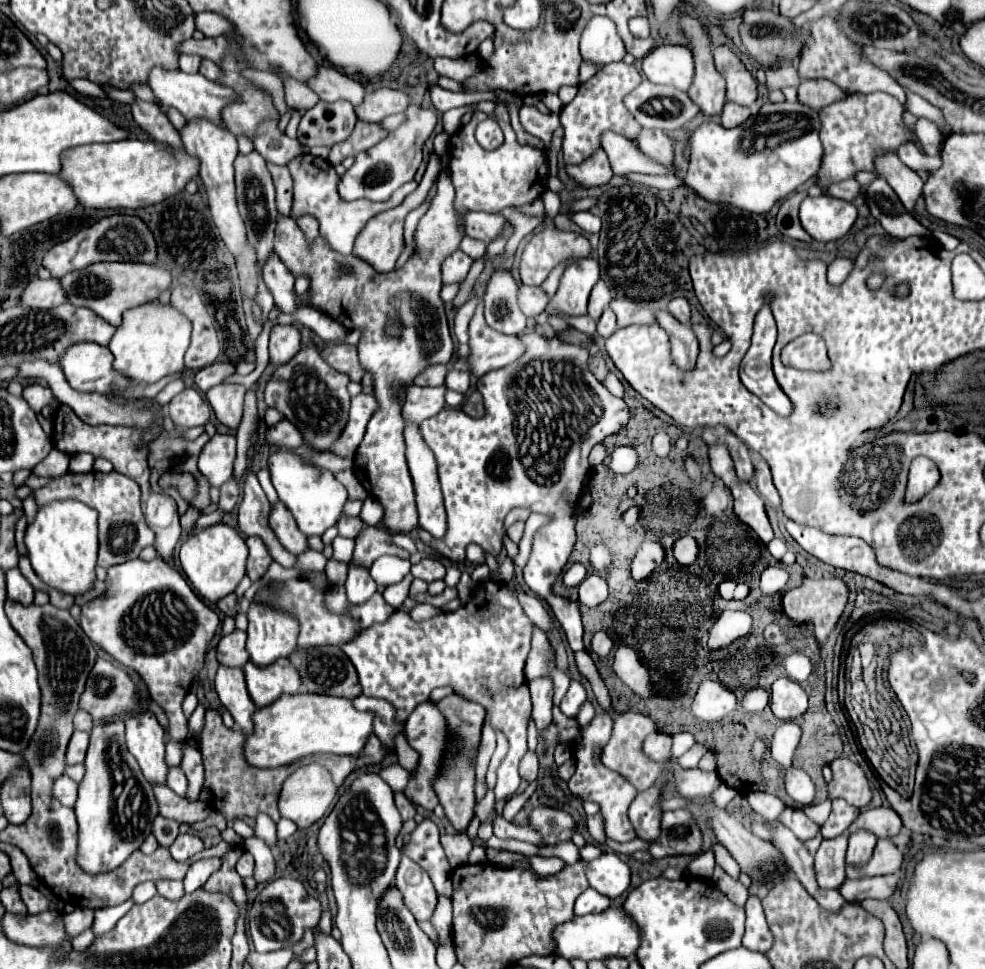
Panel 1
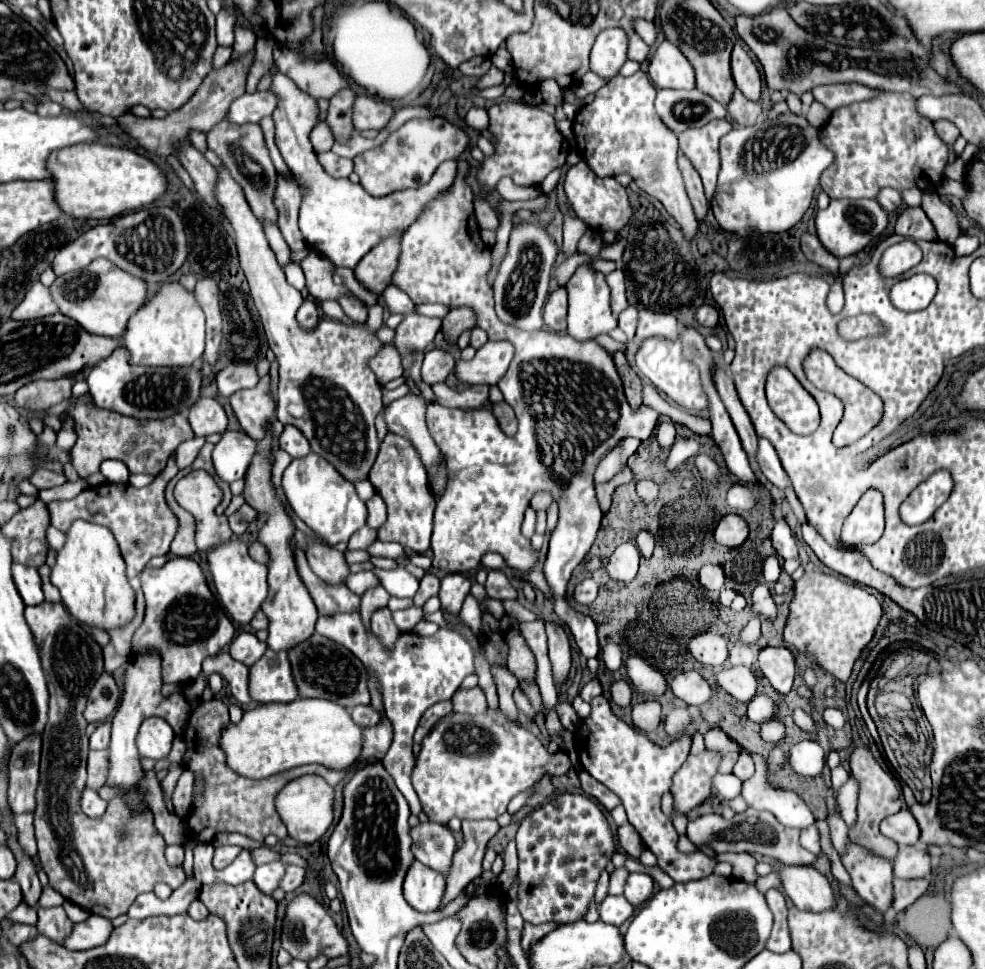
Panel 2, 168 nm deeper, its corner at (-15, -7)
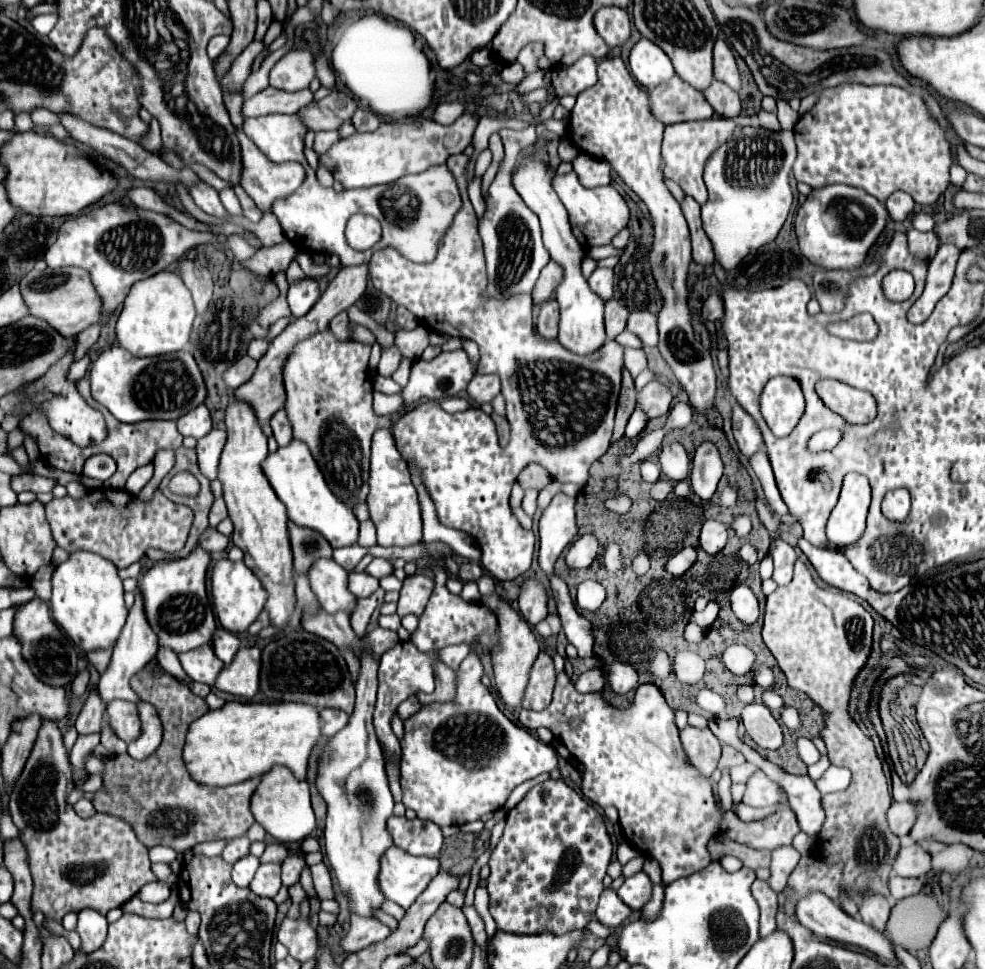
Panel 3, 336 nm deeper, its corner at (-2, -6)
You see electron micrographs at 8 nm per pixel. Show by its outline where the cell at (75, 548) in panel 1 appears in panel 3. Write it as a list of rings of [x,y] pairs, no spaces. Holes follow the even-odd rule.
[[[77,551],[65,563],[59,563],[53,573],[51,611],[57,625],[71,637],[71,641],[85,653],[97,649],[111,649],[127,619],[123,601],[123,585],[117,567],[101,555]]]

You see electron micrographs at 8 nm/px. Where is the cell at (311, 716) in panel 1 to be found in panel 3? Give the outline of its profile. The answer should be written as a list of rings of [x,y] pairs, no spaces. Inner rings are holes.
[[[225,703],[221,709],[207,711],[191,723],[183,745],[183,761],[193,781],[209,787],[227,787],[251,777],[261,777],[273,765],[285,765],[297,779],[305,779],[307,761],[313,745],[319,739],[319,711],[301,703]]]

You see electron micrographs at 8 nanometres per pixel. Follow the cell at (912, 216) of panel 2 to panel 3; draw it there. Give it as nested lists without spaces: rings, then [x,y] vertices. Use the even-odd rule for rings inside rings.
[[[911,229],[911,231],[907,231],[907,239],[909,239],[911,255],[915,259],[921,259],[921,261],[925,259],[927,263],[931,263],[931,259],[937,253],[937,247],[939,247],[937,235],[933,231],[931,233],[921,233],[917,229]]]

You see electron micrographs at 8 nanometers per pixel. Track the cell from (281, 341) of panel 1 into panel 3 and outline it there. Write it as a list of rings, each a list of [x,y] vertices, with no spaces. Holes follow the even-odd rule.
[[[303,277],[295,283],[291,283],[289,293],[287,293],[287,303],[291,307],[291,315],[303,317],[315,305],[319,295],[321,295],[319,281],[313,277]]]

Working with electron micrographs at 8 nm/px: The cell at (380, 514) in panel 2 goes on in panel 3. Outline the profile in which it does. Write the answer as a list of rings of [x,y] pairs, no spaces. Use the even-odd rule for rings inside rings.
[[[363,521],[361,523],[359,545],[361,547],[373,547],[373,545],[377,545],[377,541],[375,541],[375,525],[371,525],[371,521]]]

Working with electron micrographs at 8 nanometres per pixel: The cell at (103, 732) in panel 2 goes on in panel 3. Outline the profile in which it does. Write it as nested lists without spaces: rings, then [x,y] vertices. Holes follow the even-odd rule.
[[[91,689],[89,691],[89,697],[75,721],[75,729],[77,733],[81,735],[87,735],[87,733],[97,733],[101,731],[101,723],[103,723],[103,713],[105,713],[105,703],[101,701],[97,689]]]

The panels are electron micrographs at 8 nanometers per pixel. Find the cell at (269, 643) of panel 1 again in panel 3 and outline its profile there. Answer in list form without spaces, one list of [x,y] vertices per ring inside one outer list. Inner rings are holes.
[[[229,399],[225,409],[227,443],[219,459],[219,481],[223,485],[223,499],[229,509],[229,519],[235,525],[231,535],[233,543],[245,551],[245,565],[259,577],[269,593],[265,611],[271,617],[271,625],[285,625],[295,609],[295,579],[293,579],[293,555],[287,533],[285,505],[271,489],[267,477],[261,471],[261,461],[269,455],[267,437],[261,431],[253,407],[243,399]]]

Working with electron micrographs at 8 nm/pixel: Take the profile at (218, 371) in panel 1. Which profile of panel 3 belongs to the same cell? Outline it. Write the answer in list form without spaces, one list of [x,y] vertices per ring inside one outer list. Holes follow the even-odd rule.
[[[243,355],[235,365],[231,365],[225,371],[225,383],[227,383],[227,387],[229,389],[241,387],[243,383],[247,383],[251,379],[255,369],[257,369],[257,359],[249,357],[249,355]]]

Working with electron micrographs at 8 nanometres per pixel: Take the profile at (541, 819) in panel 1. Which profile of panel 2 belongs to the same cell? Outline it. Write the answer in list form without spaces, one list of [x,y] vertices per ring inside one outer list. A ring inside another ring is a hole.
[[[564,792],[534,810],[516,834],[518,844],[518,910],[530,924],[570,924],[586,916],[596,880],[610,862],[614,840],[602,810],[582,794]]]

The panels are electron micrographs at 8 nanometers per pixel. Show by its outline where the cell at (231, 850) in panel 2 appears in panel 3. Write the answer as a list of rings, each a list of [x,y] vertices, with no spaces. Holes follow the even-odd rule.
[[[239,837],[239,839],[231,839],[229,843],[227,843],[227,847],[223,849],[223,859],[225,861],[229,861],[229,863],[235,863],[235,861],[239,861],[241,857],[245,857],[245,855],[249,855],[249,845],[251,845],[251,841],[247,839],[247,837]]]

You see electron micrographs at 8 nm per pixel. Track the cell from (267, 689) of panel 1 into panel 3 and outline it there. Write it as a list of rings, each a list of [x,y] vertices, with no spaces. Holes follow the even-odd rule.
[[[241,647],[235,659],[223,667],[215,687],[219,691],[251,699],[259,691],[261,651],[257,647]]]

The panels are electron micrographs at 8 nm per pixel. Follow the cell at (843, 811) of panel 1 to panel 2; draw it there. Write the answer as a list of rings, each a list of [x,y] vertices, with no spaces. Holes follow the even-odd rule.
[[[848,780],[842,788],[840,788],[840,794],[838,794],[838,800],[840,800],[840,806],[842,806],[842,818],[846,822],[848,828],[852,828],[856,824],[856,782],[854,780]]]

